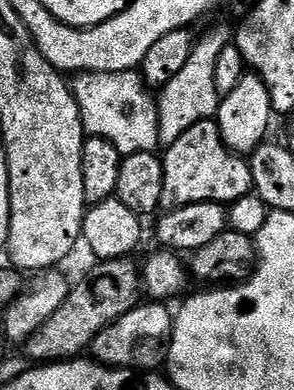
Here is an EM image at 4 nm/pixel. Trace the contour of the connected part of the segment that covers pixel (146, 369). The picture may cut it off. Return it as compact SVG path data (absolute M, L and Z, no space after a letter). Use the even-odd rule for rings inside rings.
M142 301L124 317L108 325L91 341L88 351L97 362L107 369L121 369L139 373L154 373L165 364L170 352L174 332L173 310L169 311L162 301Z

